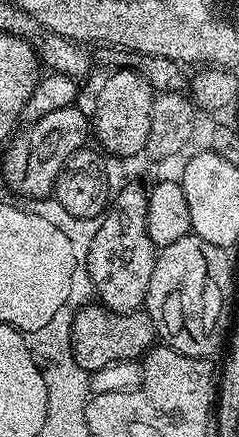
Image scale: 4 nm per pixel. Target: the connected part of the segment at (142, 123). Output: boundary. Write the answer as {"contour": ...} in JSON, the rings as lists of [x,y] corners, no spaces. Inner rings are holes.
{"contour":[[[138,69],[115,70],[99,86],[99,95],[95,98],[95,118],[93,114],[93,138],[100,142],[108,155],[116,154],[119,158],[131,158],[134,154],[142,155],[147,149],[149,140],[149,124],[151,123],[151,113],[153,112],[153,100],[156,91],[152,90],[150,82],[139,72]]]}

